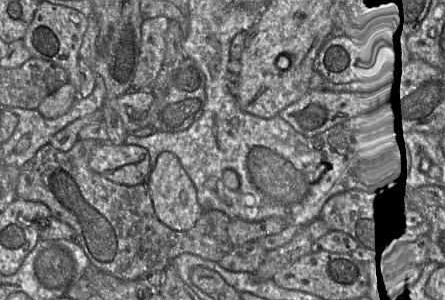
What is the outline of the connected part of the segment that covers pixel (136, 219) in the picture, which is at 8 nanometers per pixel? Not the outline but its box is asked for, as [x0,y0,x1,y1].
[16,139,233,281]

